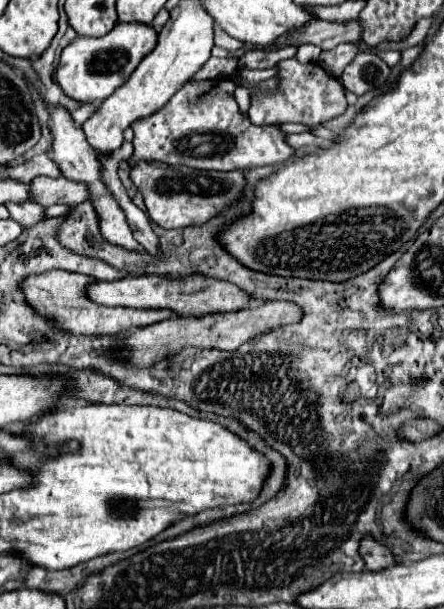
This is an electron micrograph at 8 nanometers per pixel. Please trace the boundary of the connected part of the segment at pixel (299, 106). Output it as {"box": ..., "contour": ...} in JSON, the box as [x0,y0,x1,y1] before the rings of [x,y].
{"box":[235,59,347,125],"contour":[[[285,59],[277,63],[277,85],[273,89],[261,89],[259,83],[247,83],[245,79],[235,77],[239,87],[249,89],[251,105],[249,105],[249,121],[253,125],[275,125],[275,123],[303,123],[303,125],[319,125],[327,119],[341,115],[347,107],[345,91],[337,83],[335,77],[327,75],[325,69],[317,63],[299,63],[297,59]]]}

